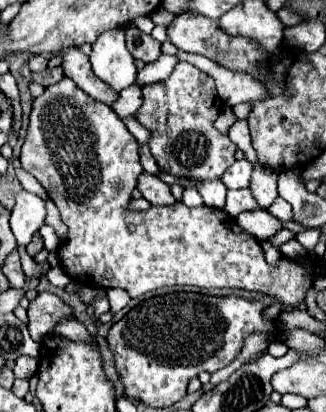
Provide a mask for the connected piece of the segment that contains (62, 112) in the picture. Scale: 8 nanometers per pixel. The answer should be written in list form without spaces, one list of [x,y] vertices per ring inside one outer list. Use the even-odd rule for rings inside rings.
[[[63,78],[61,82],[47,86],[45,92],[33,100],[33,110],[31,110],[31,116],[29,116],[29,130],[27,130],[27,138],[25,138],[25,144],[21,148],[19,160],[21,160],[21,166],[47,188],[51,200],[55,202],[55,206],[61,212],[61,220],[69,226],[67,240],[59,246],[61,266],[69,276],[73,276],[73,280],[77,280],[83,286],[89,286],[89,288],[123,288],[123,290],[129,292],[131,298],[137,298],[145,292],[149,292],[149,290],[157,290],[157,288],[163,288],[163,286],[177,286],[177,284],[193,284],[193,286],[201,286],[201,288],[213,288],[213,286],[215,288],[245,288],[245,290],[275,296],[281,304],[293,304],[293,306],[299,306],[299,302],[305,296],[307,264],[301,266],[299,262],[293,262],[291,258],[281,258],[277,266],[267,264],[261,244],[253,236],[249,236],[245,230],[237,228],[235,218],[227,216],[223,210],[215,210],[215,208],[209,208],[209,206],[187,208],[185,204],[175,202],[173,206],[151,206],[146,211],[129,211],[128,203],[131,200],[131,192],[137,186],[137,176],[143,172],[143,166],[139,162],[139,144],[133,140],[133,136],[129,134],[129,130],[125,128],[121,118],[109,106],[93,100],[89,94],[85,94],[81,88],[77,88],[77,84],[73,84],[73,80],[69,80],[69,78]]]

